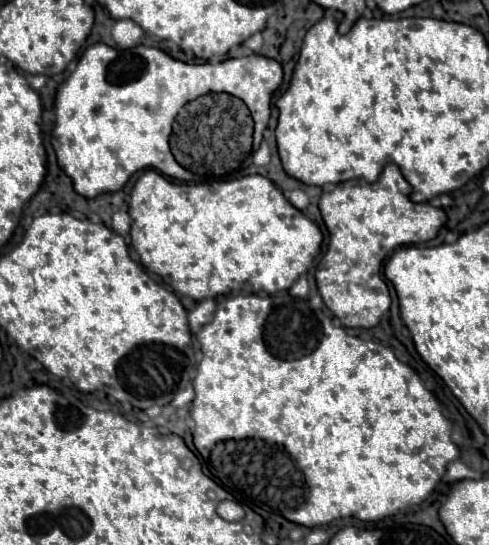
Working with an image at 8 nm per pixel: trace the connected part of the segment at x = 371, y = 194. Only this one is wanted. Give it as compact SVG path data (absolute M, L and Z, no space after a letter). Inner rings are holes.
M389 163L375 183L349 179L319 201L319 211L329 231L329 247L316 271L317 288L323 303L345 327L369 329L379 323L391 305L387 283L381 281L385 257L401 245L431 241L447 221L441 209L427 203L413 203L409 193L411 185L403 179L399 167Z

